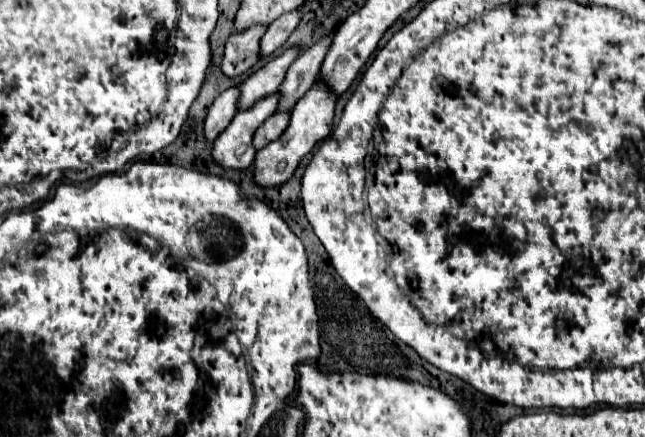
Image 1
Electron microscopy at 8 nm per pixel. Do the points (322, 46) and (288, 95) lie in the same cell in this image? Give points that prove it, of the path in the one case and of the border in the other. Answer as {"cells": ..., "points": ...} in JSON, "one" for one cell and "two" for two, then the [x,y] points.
{"cells":"one","points":[[298,94]]}

